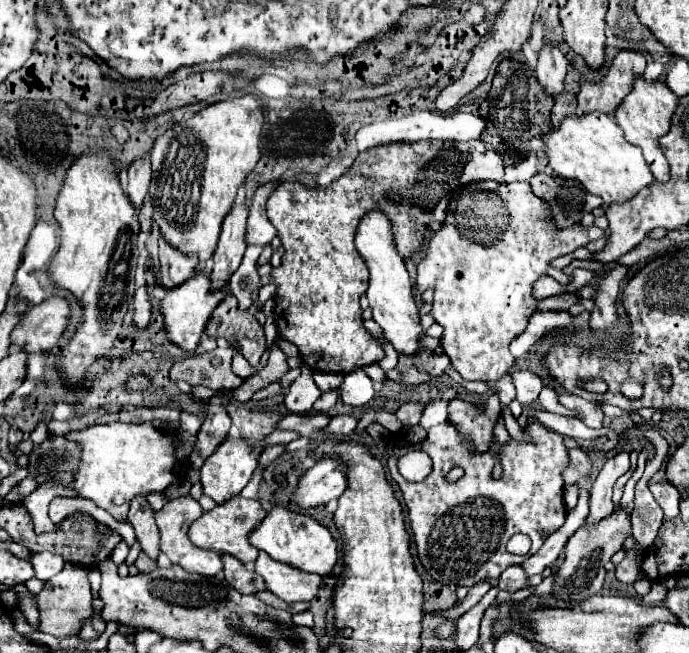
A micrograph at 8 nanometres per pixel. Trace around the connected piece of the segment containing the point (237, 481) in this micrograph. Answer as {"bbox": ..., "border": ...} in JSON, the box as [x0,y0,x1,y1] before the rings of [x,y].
{"bbox":[200,437,256,503],"border":[[[226,437],[200,469],[204,493],[216,503],[224,503],[246,487],[256,465],[256,453],[244,439]]]}

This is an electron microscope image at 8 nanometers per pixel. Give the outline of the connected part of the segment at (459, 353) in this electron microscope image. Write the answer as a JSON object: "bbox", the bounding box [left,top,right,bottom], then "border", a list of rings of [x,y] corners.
{"bbox":[416,181,604,381],"border":[[[476,181],[456,189],[450,197],[442,229],[430,237],[426,253],[416,265],[416,295],[422,297],[426,289],[434,289],[430,313],[434,321],[444,327],[440,343],[450,357],[452,367],[468,381],[498,381],[504,377],[514,365],[514,357],[508,353],[508,343],[524,331],[530,315],[536,313],[540,305],[540,299],[532,295],[534,281],[546,275],[554,259],[574,253],[578,247],[586,247],[602,237],[604,231],[596,225],[584,227],[582,223],[576,223],[558,229],[548,203],[538,199],[526,181],[506,185],[496,181]]]}

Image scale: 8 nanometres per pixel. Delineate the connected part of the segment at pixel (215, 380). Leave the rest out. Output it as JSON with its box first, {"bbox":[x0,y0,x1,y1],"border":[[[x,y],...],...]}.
{"bbox":[170,345,242,391],"border":[[[228,345],[228,347],[216,347],[214,351],[208,351],[202,355],[184,357],[178,363],[174,363],[174,367],[170,369],[170,377],[172,377],[172,381],[186,381],[188,385],[204,385],[204,387],[210,387],[212,391],[220,391],[224,387],[232,387],[232,389],[240,387],[242,379],[238,375],[234,375],[230,369],[232,355],[234,355],[234,349]]]}

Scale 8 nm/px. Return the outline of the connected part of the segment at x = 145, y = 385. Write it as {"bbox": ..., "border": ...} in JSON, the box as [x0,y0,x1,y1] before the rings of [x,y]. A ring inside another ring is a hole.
{"bbox":[126,373,152,391],"border":[[[136,373],[136,375],[130,375],[128,381],[126,381],[126,387],[128,389],[134,389],[134,391],[144,391],[144,389],[150,389],[152,387],[152,379],[144,373]]]}

